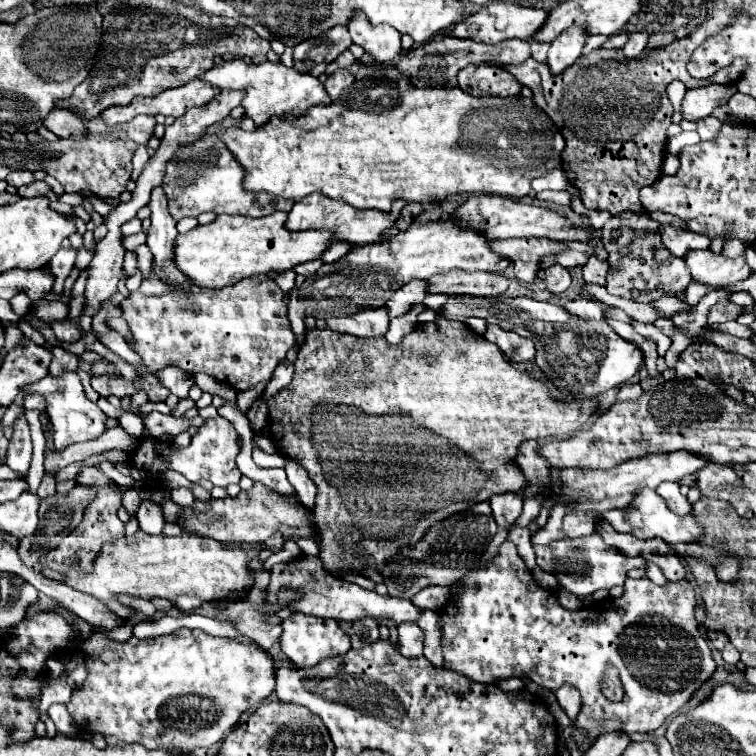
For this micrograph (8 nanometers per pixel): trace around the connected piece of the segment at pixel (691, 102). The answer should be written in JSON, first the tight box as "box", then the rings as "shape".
{"box":[683,84,737,122],"shape":[[[707,84],[699,88],[689,88],[683,100],[683,118],[697,122],[699,118],[709,116],[721,100],[729,100],[737,88],[733,84],[721,86],[721,84]]]}

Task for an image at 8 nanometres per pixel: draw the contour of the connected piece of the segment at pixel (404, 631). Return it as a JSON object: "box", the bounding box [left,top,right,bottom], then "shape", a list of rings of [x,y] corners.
{"box":[399,624,423,658],"shape":[[[401,624],[399,630],[399,652],[405,658],[417,658],[423,654],[423,630],[417,624]]]}

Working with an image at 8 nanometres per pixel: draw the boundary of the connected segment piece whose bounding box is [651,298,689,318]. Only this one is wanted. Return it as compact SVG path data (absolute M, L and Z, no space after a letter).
M663 298L663 300L657 300L657 304L651 304L651 306L653 306L659 314L663 314L665 318L671 318L675 312L689 308L687 304L681 304L679 298Z

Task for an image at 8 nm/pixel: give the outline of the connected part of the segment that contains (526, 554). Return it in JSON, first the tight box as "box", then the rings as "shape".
{"box":[507,524,537,570],"shape":[[[519,524],[509,526],[507,540],[517,546],[519,556],[523,558],[525,564],[527,564],[527,568],[533,570],[537,566],[537,562],[535,562],[535,552],[533,552],[533,546],[531,546],[529,536],[531,536],[531,528],[529,526],[519,526]]]}

